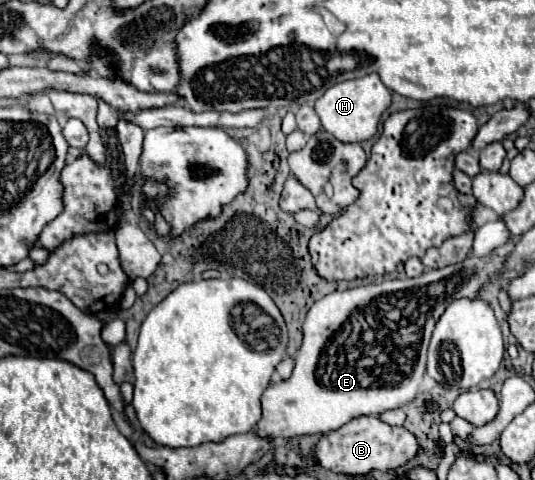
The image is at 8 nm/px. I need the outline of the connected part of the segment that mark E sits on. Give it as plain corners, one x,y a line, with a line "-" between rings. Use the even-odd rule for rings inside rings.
489,221
477,229
473,253
463,263
427,271
415,279
387,279
363,287
333,291
315,301
303,323
303,343
295,357
291,377
271,383
261,397
263,415
257,423
259,435
295,437
329,433
357,415
381,415
389,409
399,409
405,403
411,403
417,397
425,375
427,347
437,319
451,301
459,297
477,297
479,289
501,269
505,257
497,257
495,249
507,241
509,233
503,221

